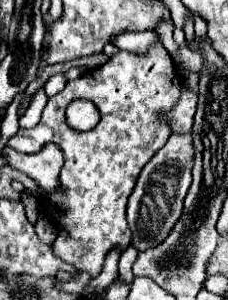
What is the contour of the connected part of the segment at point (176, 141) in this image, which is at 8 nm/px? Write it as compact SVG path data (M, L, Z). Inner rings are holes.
M171 134L167 144L145 164L137 186L127 204L127 222L131 226L131 246L139 252L159 246L163 242L183 210L183 198L191 186L193 168L193 144L191 134Z

